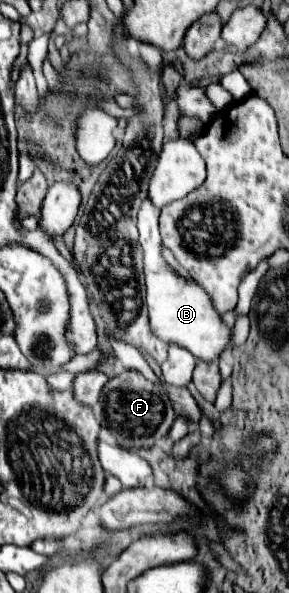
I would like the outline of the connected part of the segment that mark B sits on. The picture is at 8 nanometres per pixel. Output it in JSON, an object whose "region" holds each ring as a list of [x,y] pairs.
{"region":[[[146,199],[138,213],[140,247],[144,251],[144,281],[146,281],[146,305],[150,313],[150,327],[164,343],[174,343],[188,349],[196,359],[216,361],[230,347],[230,331],[220,321],[220,315],[210,303],[206,291],[192,279],[180,277],[162,257],[162,241],[158,233],[160,211]]]}

